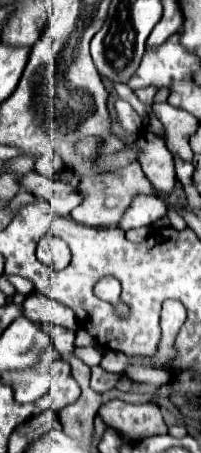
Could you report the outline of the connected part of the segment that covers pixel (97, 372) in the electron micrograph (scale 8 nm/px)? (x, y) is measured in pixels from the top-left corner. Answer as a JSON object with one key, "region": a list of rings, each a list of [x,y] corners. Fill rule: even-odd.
{"region":[[[92,367],[90,389],[94,389],[94,391],[108,391],[108,389],[112,389],[116,385],[118,377],[124,377],[124,375],[112,375],[112,373],[106,373],[100,367]]]}

